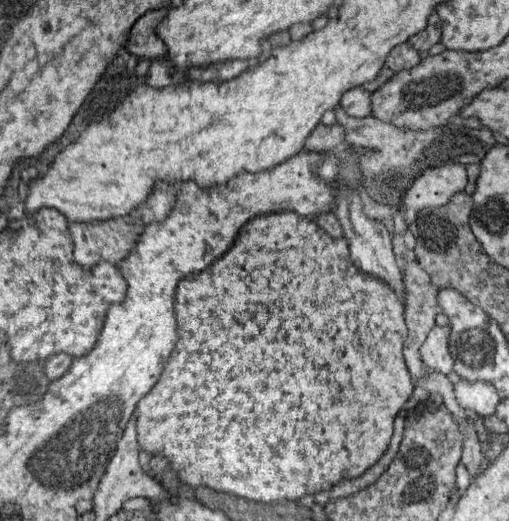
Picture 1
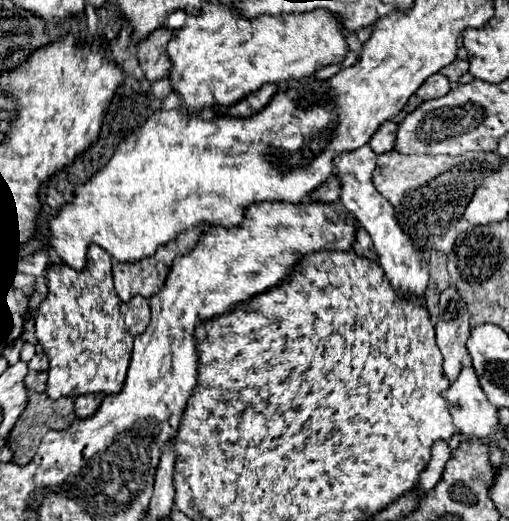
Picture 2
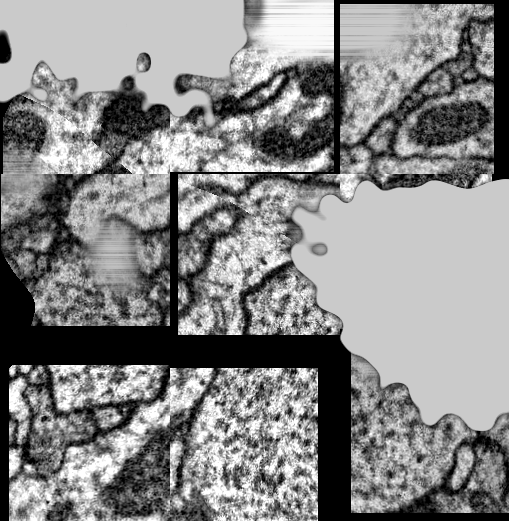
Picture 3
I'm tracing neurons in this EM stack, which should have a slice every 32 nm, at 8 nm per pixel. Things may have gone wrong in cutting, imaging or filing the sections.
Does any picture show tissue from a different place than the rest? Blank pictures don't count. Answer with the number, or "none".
none

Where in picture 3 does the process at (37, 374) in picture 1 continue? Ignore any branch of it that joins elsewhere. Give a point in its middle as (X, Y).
(50, 434)

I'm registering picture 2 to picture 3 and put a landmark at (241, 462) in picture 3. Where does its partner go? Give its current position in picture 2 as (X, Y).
(238, 468)

